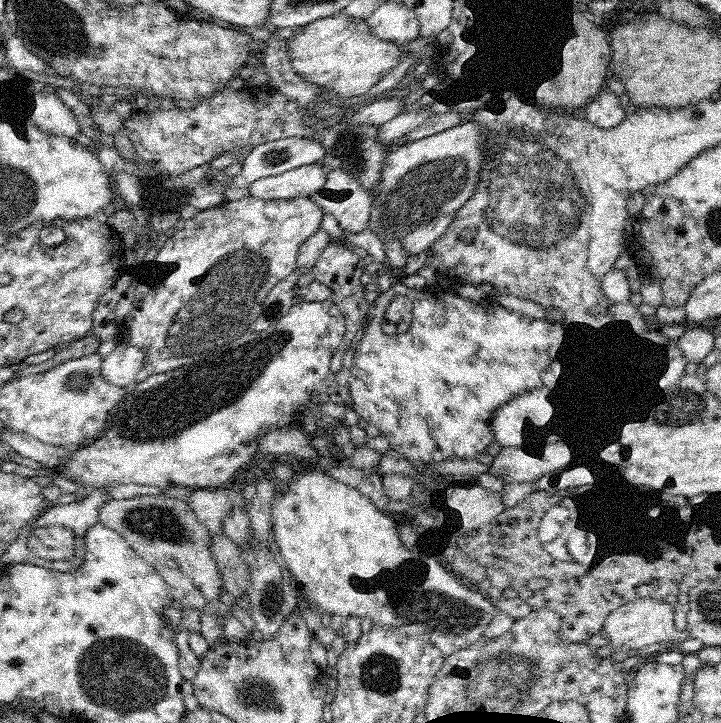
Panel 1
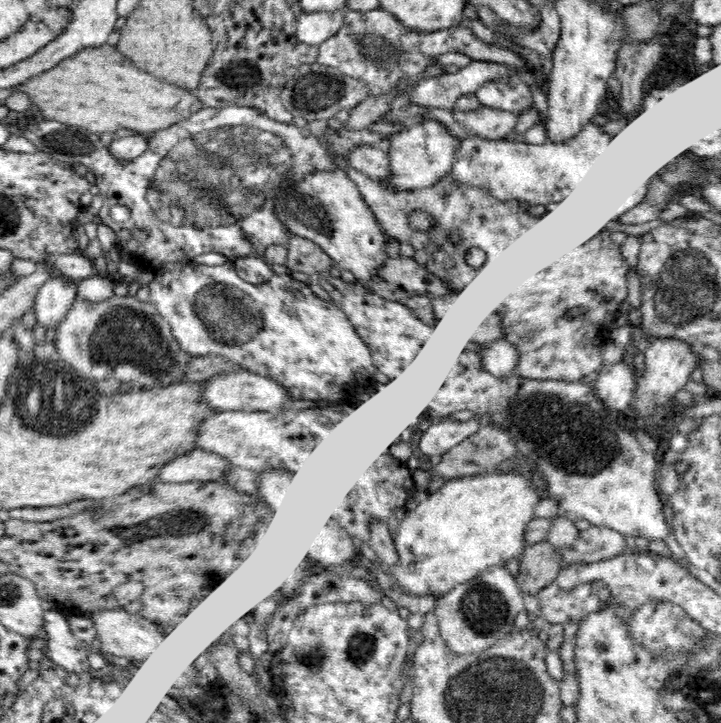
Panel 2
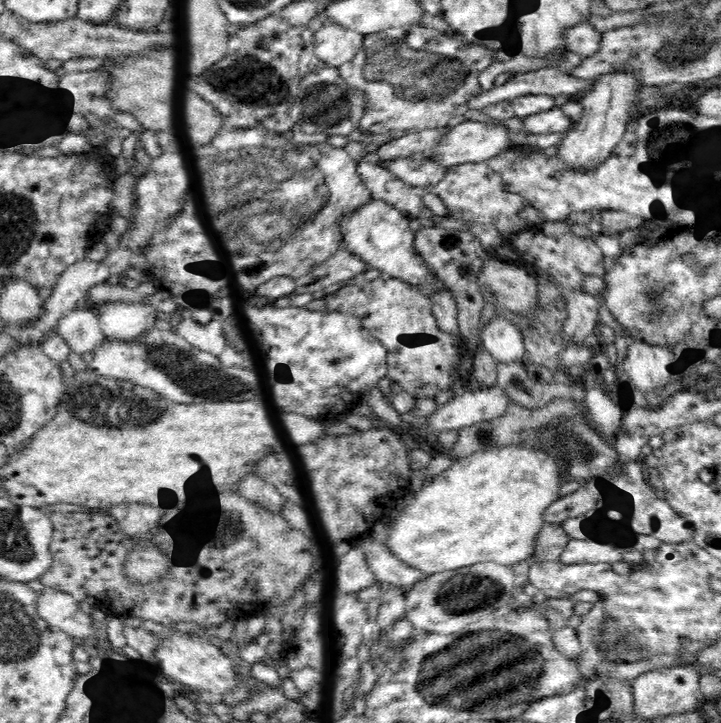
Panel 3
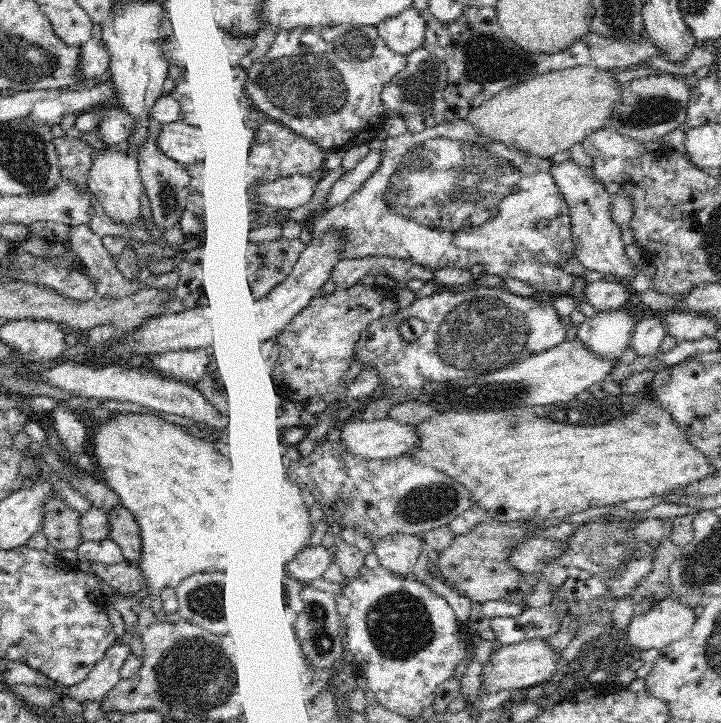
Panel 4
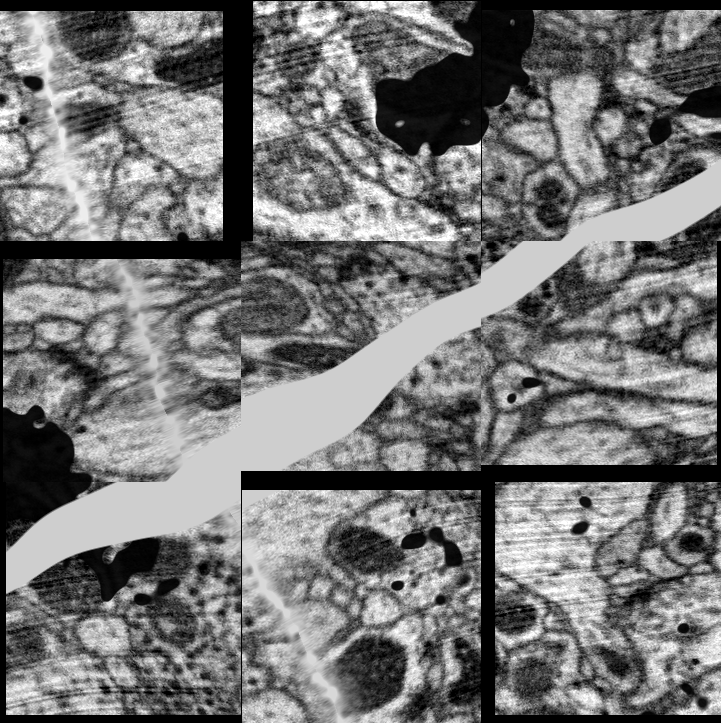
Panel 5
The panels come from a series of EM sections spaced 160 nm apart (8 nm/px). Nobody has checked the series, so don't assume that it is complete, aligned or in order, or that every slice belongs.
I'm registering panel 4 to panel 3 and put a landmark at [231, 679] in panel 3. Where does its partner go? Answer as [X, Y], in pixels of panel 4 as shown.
[522, 666]

